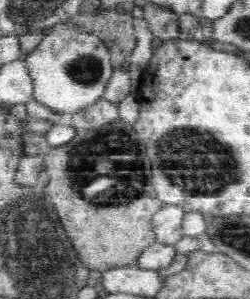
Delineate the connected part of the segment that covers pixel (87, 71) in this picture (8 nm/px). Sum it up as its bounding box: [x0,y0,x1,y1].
[23,20,115,116]

